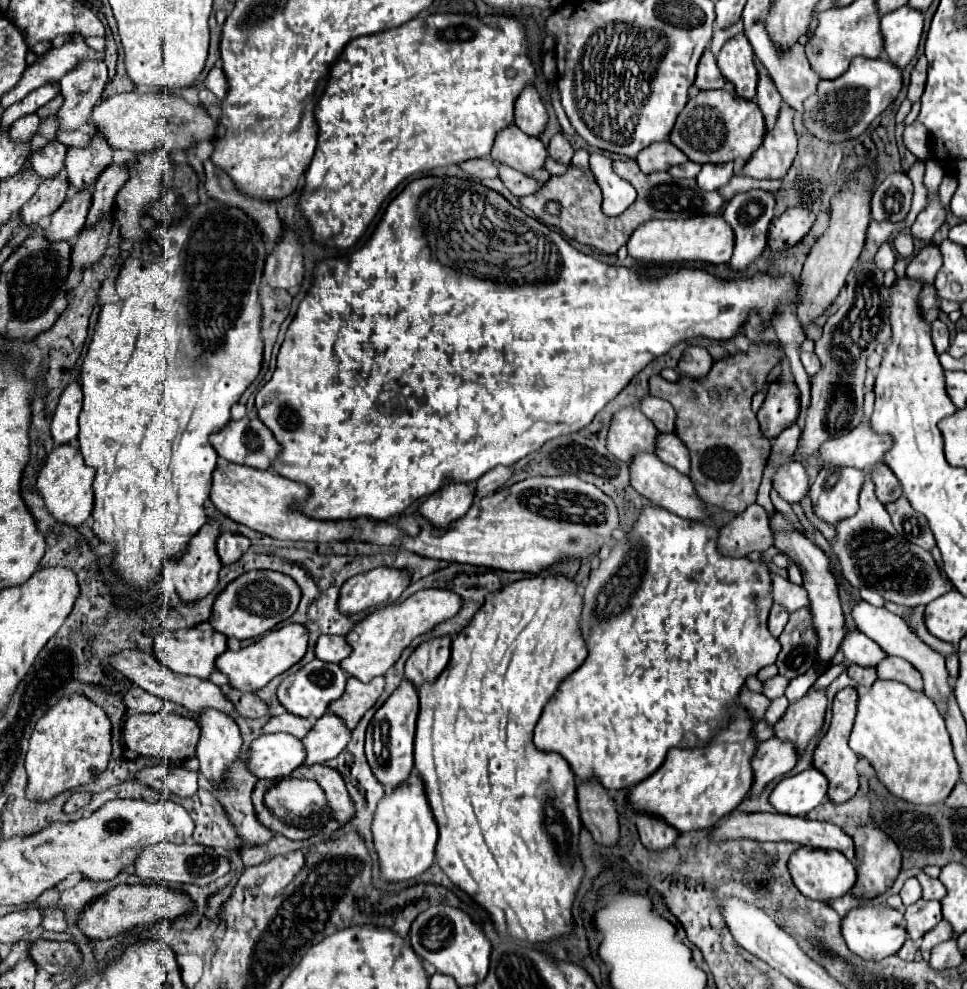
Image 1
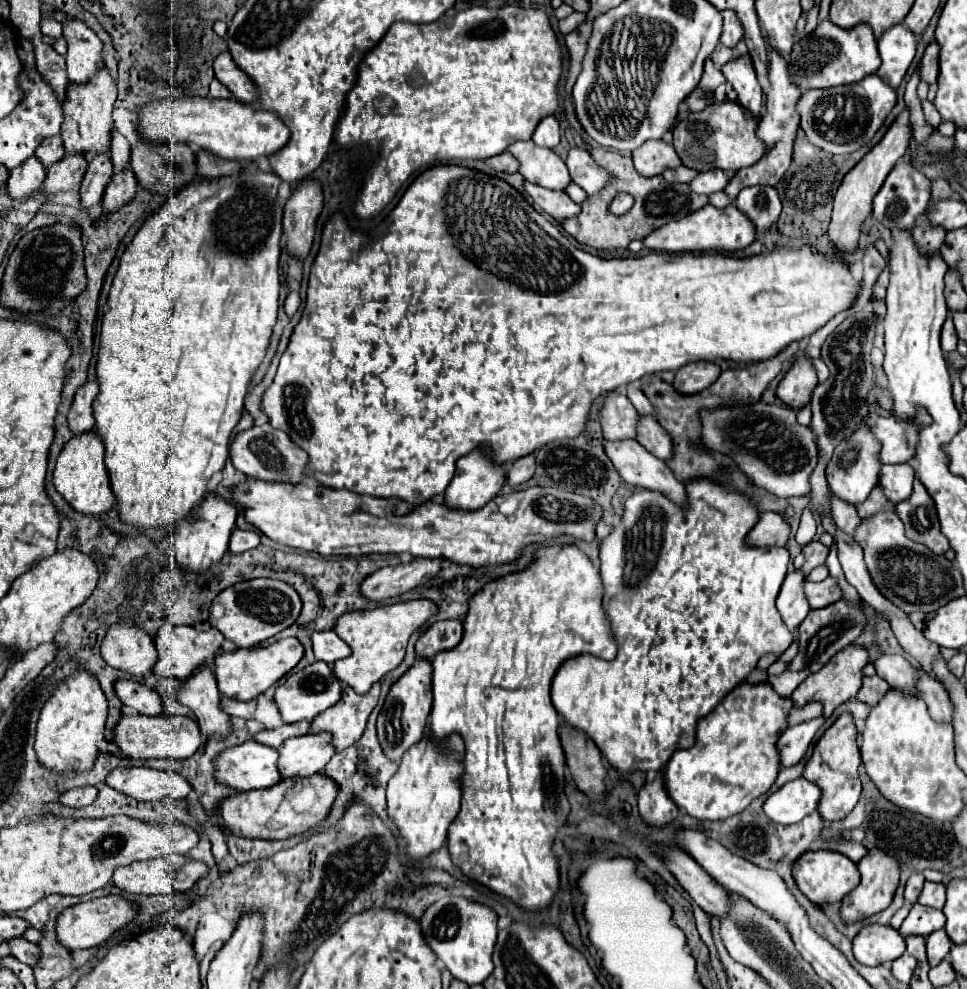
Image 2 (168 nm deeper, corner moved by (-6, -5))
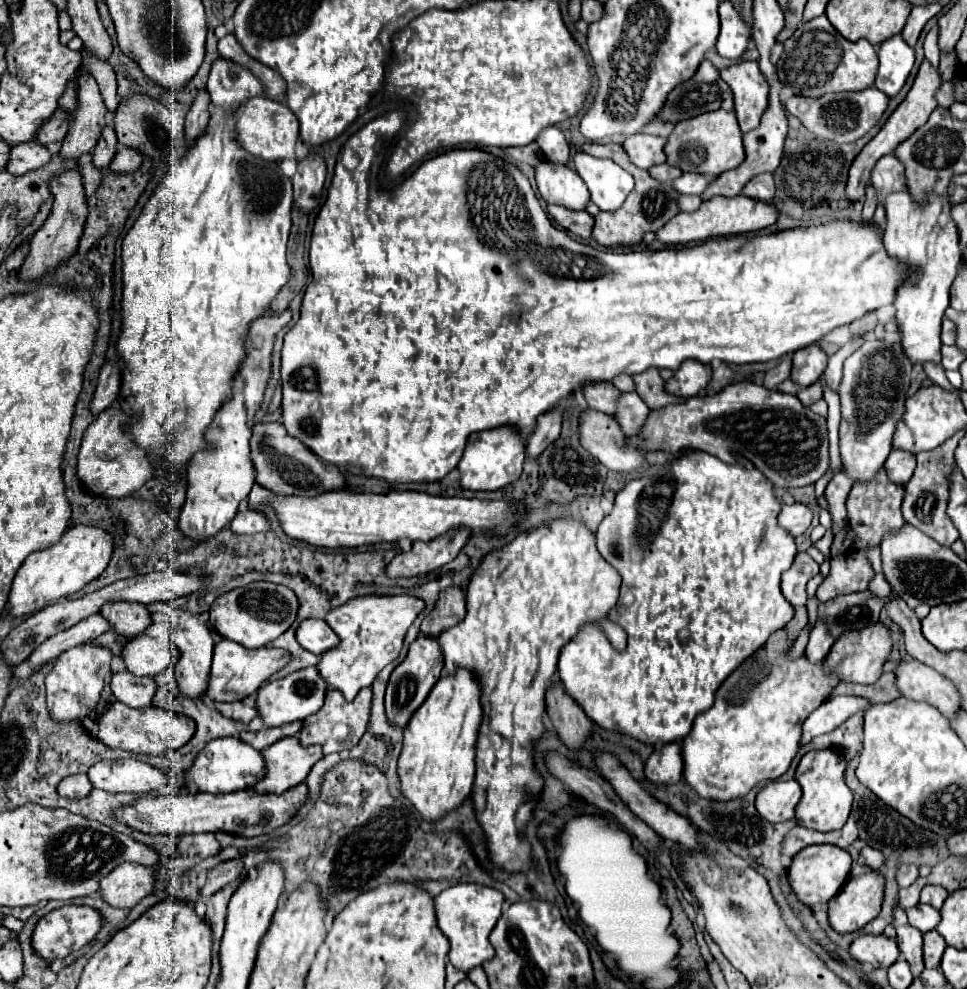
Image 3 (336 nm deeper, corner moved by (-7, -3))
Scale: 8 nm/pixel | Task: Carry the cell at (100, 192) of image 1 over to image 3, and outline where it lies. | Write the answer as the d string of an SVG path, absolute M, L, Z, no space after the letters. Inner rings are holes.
M84 48L80 51L82 55L83 67L86 67L92 77L98 81L100 85L100 91L102 91L102 99L104 99L104 105L108 109L108 125L112 127L114 121L112 121L112 115L116 113L116 107L118 107L118 95L116 95L116 87L118 87L118 81L116 81L116 71L112 65L104 63L104 61L98 61L94 55L90 55L88 51L84 51Z

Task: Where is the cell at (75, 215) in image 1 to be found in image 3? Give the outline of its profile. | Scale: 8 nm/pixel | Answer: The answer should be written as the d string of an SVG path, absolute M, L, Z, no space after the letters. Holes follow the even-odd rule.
M104 127L102 135L100 135L100 139L98 139L98 145L96 145L96 149L94 149L94 159L92 159L94 167L96 167L96 169L108 167L110 161L114 159L114 155L116 155L116 151L118 151L118 143L116 143L116 133L114 133L114 129L112 129L112 127Z

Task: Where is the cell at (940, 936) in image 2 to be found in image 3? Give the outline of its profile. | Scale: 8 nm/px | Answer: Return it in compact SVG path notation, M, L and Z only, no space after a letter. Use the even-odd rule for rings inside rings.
M936 929L924 933L924 965L928 969L934 969L940 965L944 949L946 949L946 941L944 937L938 935Z

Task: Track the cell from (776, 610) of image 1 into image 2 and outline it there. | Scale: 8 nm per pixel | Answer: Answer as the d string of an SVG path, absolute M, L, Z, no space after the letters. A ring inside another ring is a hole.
M793 569L783 585L781 585L781 591L779 591L779 597L777 597L777 609L785 621L785 625L793 631L805 617L807 613L811 611L811 607L807 605L807 597L803 593L803 571L801 569Z

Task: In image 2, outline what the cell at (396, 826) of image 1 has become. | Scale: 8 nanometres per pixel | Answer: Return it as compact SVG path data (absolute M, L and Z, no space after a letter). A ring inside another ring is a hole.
M425 735L417 745L413 745L401 759L397 773L391 777L387 785L387 813L397 823L405 843L407 853L411 859L425 857L429 853L435 853L441 849L441 845L447 841L447 829L453 821L453 817L459 813L459 801L461 801L461 775L463 775L463 739L457 735L445 737L439 745L431 735Z

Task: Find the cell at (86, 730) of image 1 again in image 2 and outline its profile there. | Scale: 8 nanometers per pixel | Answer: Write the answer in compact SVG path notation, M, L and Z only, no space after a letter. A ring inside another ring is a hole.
M77 669L57 685L55 693L45 701L41 709L35 741L37 759L57 773L91 769L99 753L97 741L103 739L105 719L107 699L97 677L93 677L89 671Z

